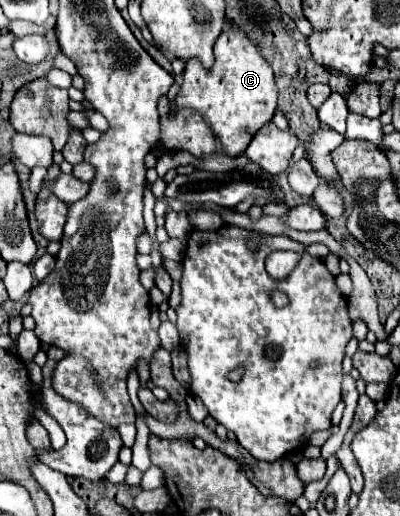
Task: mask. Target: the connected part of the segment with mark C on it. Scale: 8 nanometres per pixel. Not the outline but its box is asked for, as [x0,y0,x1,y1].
[175,27,277,157]

